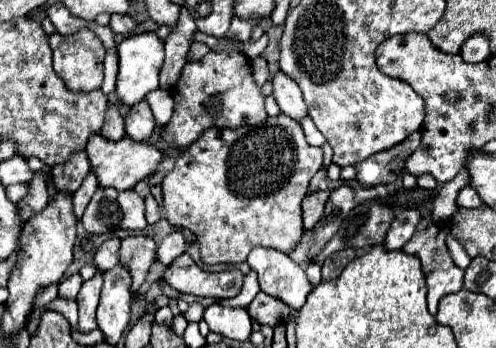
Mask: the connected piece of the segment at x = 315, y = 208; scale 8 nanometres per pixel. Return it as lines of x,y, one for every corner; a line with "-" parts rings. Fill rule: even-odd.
318,190
318,192
306,194
302,198
302,220
304,220
304,228
306,230
312,228
322,218
328,194
330,194
328,190

